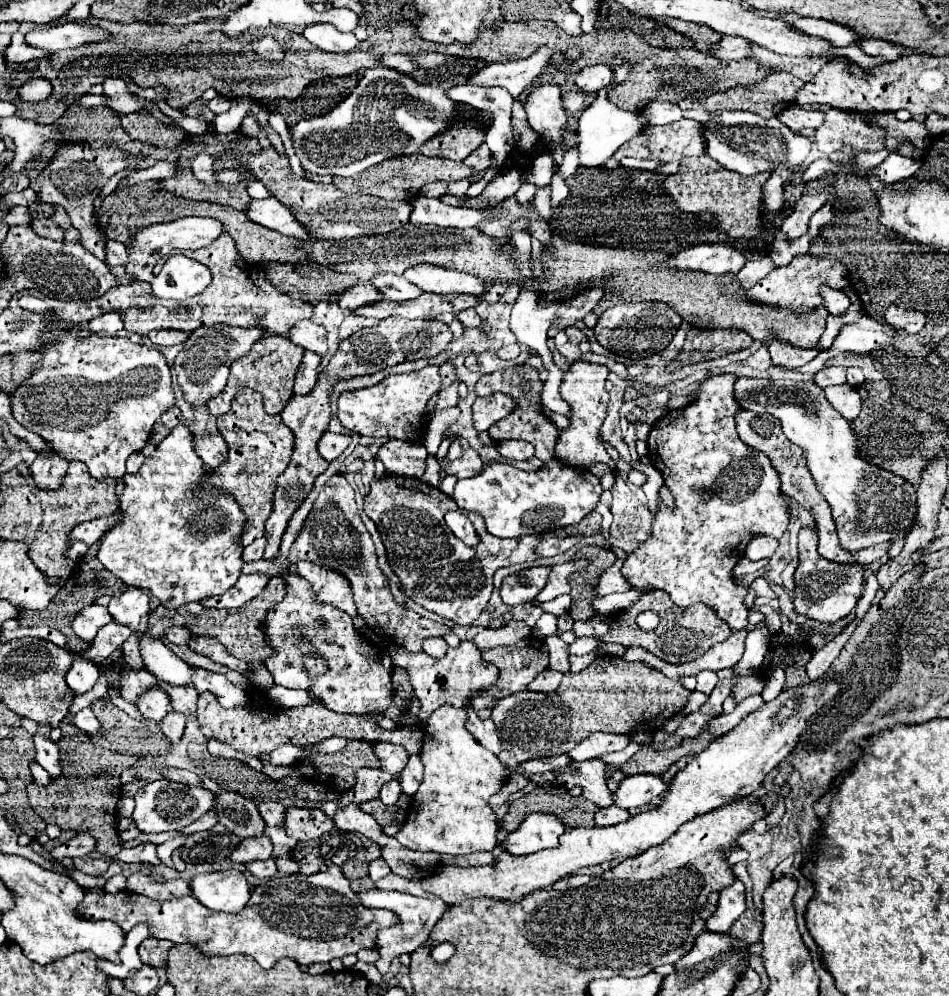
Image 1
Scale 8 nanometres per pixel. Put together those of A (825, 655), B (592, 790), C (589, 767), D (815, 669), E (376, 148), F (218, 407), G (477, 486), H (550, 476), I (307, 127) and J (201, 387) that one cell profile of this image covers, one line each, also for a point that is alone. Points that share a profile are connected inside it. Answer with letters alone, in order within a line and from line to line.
A D
B C
E I
F
G H
J

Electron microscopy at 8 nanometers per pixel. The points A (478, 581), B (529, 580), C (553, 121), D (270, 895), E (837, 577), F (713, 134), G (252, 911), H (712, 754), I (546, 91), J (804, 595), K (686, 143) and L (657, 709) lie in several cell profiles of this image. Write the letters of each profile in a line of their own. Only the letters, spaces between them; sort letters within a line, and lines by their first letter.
A
B
C I
D G
E J
F
H
K
L

